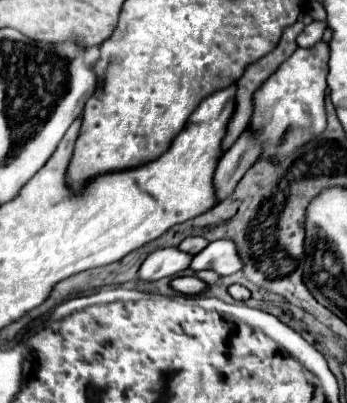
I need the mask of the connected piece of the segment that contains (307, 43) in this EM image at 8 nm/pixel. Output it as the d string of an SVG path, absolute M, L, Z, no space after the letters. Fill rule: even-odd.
M312 22L312 24L306 26L306 28L302 30L302 34L296 38L296 44L298 44L300 48L312 48L312 46L322 38L324 30L326 30L326 22Z

